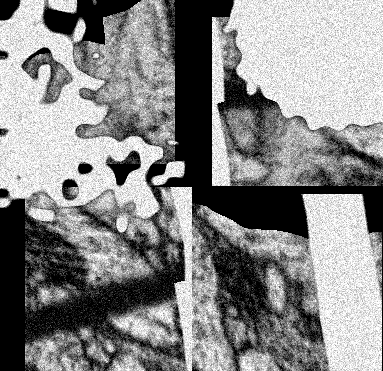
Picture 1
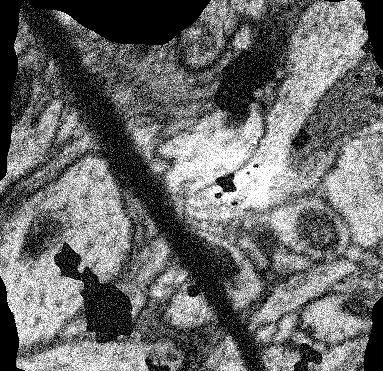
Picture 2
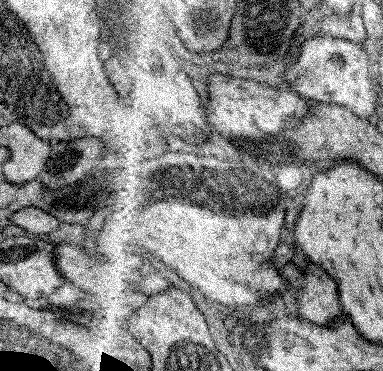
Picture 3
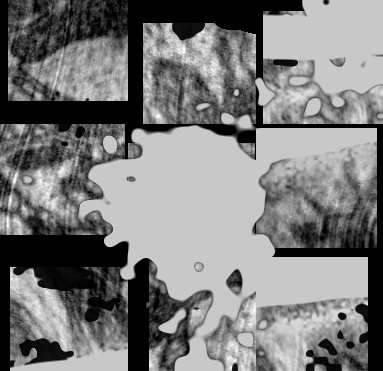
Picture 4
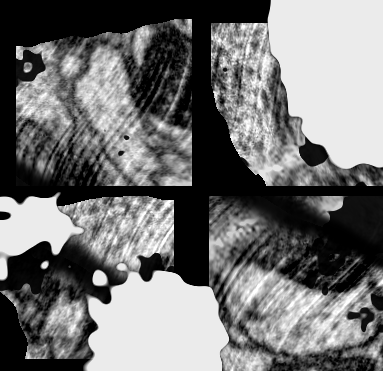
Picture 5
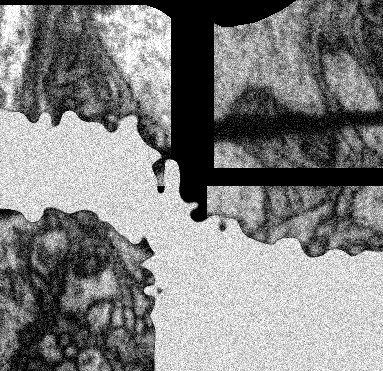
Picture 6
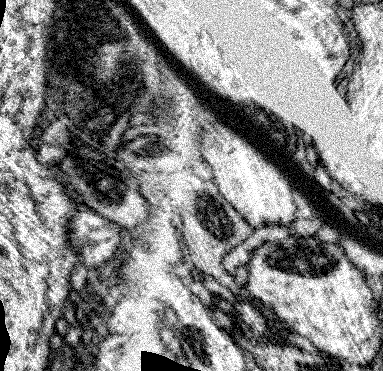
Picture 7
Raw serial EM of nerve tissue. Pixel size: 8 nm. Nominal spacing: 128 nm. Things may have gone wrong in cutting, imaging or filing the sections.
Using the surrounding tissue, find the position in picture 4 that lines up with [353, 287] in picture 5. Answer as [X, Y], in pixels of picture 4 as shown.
[169, 356]

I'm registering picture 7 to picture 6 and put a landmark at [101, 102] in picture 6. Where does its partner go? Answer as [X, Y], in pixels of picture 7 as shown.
[129, 68]

